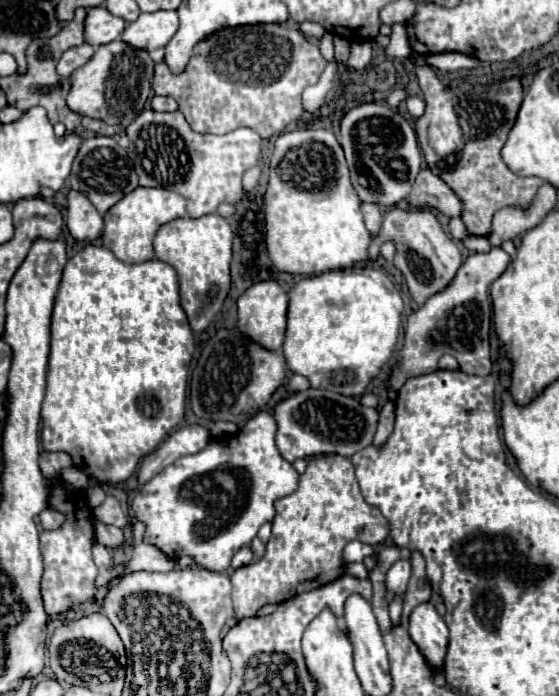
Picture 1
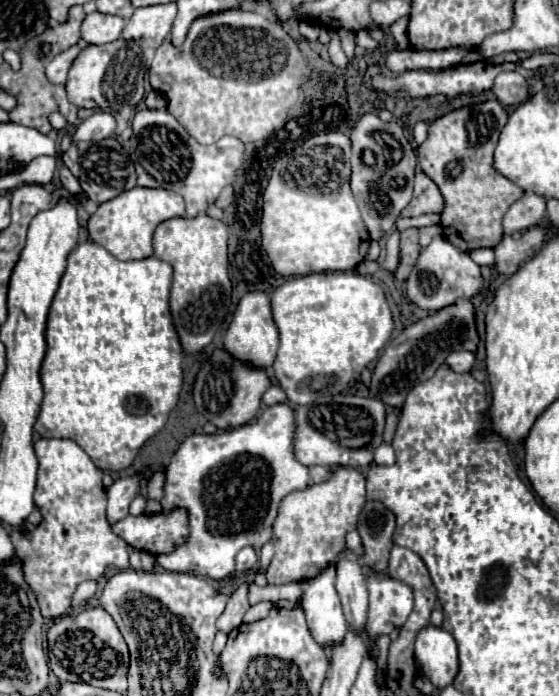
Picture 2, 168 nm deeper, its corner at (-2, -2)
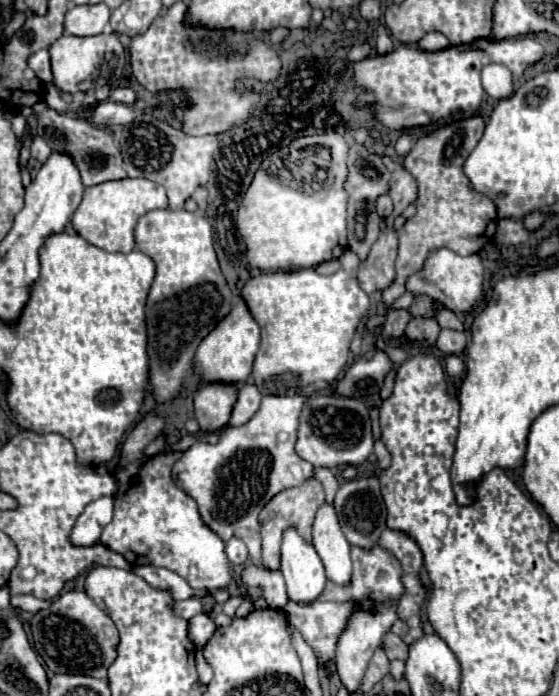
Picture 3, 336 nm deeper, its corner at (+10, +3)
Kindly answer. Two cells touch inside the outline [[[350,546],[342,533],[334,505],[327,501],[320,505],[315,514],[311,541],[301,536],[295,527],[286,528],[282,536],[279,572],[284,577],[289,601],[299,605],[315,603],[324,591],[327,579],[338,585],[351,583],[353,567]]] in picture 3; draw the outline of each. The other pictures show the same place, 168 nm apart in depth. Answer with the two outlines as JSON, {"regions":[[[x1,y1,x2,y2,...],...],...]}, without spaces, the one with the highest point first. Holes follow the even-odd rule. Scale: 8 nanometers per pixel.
{"regions":[[[327,501,315,514,311,543,324,563,327,579,338,585,351,583,351,545,342,533,334,505]],[[289,526,283,532,280,554,279,572,284,577,289,601,299,605,315,603,319,599,320,593,324,591,327,577,324,563,311,541,307,541,305,537,301,536,295,527]]]}

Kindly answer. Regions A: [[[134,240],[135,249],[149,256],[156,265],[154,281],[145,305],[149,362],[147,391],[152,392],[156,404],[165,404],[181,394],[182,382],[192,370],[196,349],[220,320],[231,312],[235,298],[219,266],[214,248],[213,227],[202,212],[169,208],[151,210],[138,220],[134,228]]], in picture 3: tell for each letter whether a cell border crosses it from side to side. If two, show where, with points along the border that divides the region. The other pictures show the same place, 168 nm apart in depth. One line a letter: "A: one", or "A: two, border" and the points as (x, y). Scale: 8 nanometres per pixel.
A: one

